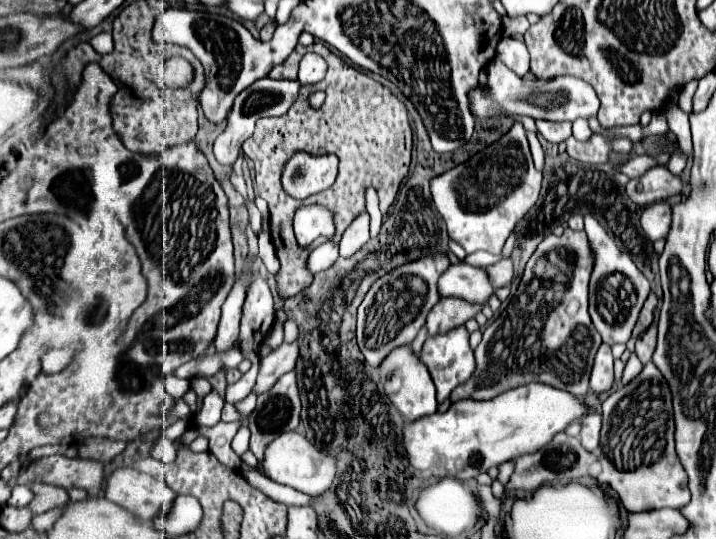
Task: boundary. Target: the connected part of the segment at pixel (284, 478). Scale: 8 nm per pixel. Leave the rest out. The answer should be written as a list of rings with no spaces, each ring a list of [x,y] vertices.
[[[291,431],[291,433],[279,435],[267,447],[265,459],[263,459],[263,471],[275,483],[283,483],[283,485],[289,485],[301,493],[317,497],[317,495],[323,495],[325,491],[331,489],[333,479],[337,475],[337,461],[333,457],[329,457],[325,451],[319,451],[303,435]]]

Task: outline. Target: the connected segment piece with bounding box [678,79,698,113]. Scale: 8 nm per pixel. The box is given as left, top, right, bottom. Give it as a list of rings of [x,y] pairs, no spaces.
[[[693,80],[687,83],[679,94],[678,106],[686,113],[692,111],[692,99],[698,86],[698,80]]]

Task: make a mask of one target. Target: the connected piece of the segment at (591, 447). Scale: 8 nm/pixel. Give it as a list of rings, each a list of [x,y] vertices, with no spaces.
[[[591,413],[585,419],[581,419],[583,429],[581,429],[581,443],[587,451],[595,451],[599,447],[599,433],[601,433],[601,415]]]

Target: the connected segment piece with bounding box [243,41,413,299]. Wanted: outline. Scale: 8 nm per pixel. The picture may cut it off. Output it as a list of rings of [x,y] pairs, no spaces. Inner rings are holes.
[[[315,41],[309,47],[297,45],[283,65],[273,67],[269,77],[297,79],[299,61],[307,51],[319,53],[327,61],[329,69],[325,79],[315,85],[303,85],[299,89],[297,101],[291,105],[291,109],[285,115],[259,119],[253,135],[243,143],[243,153],[255,163],[255,195],[263,197],[269,203],[271,239],[277,251],[277,257],[281,261],[281,269],[275,275],[277,291],[281,299],[289,299],[313,283],[313,275],[307,269],[307,257],[313,249],[328,241],[327,238],[320,237],[307,248],[297,245],[293,227],[291,227],[291,219],[297,207],[311,205],[311,203],[321,203],[323,207],[329,207],[329,211],[335,215],[335,221],[337,221],[337,232],[332,240],[339,244],[345,227],[365,209],[365,197],[363,197],[365,187],[373,185],[379,191],[381,211],[383,215],[387,213],[387,209],[395,201],[399,183],[409,171],[411,145],[413,145],[413,135],[411,135],[405,105],[389,89],[385,89],[371,77],[361,75],[357,69],[347,65],[341,57],[329,51],[321,41]],[[323,85],[325,85],[327,101],[323,103],[321,109],[315,111],[307,105],[307,95],[311,91],[323,89]],[[299,149],[309,151],[313,155],[335,153],[339,157],[339,175],[335,185],[323,193],[309,197],[307,201],[297,201],[289,197],[281,187],[281,169],[291,157],[291,153]]]

